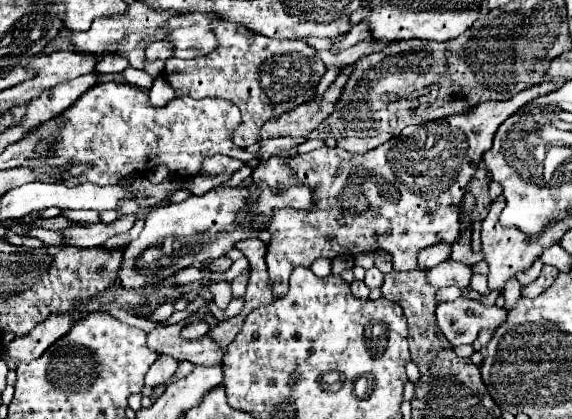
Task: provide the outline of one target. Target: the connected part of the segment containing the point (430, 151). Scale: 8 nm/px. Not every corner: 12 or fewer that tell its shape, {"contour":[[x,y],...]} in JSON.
{"contour":[[553,90],[407,126],[365,154],[271,156],[255,182],[309,184],[277,210],[271,290],[321,256],[457,242],[497,128]]}

